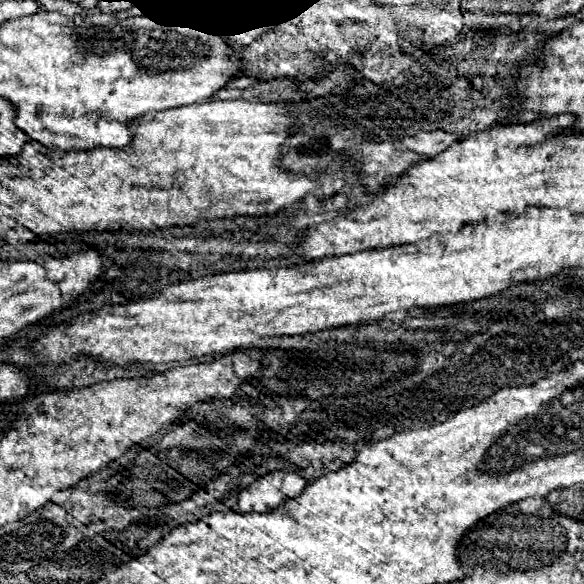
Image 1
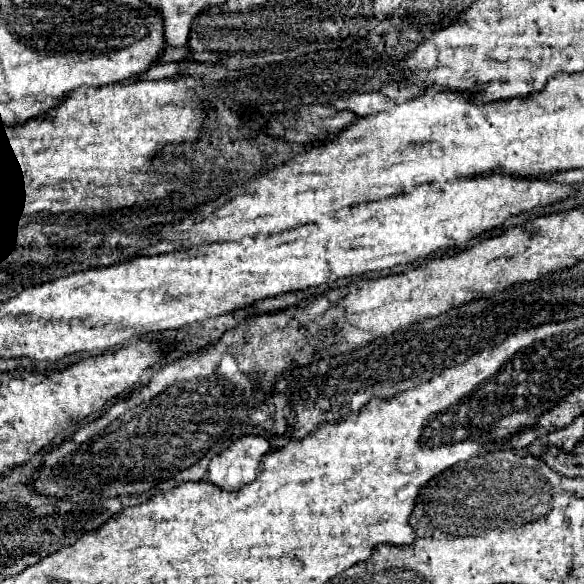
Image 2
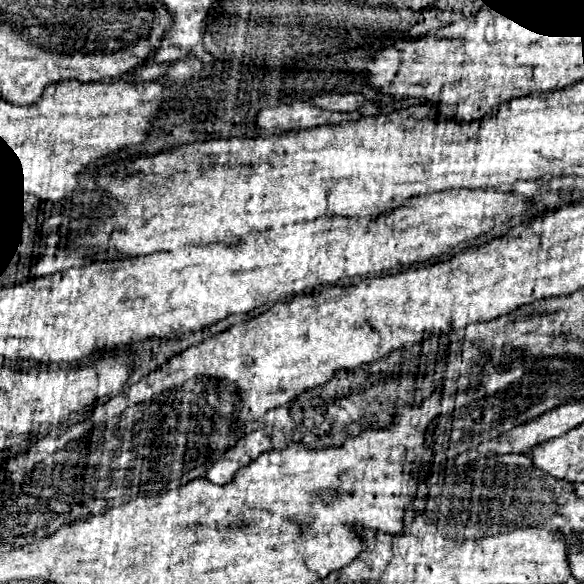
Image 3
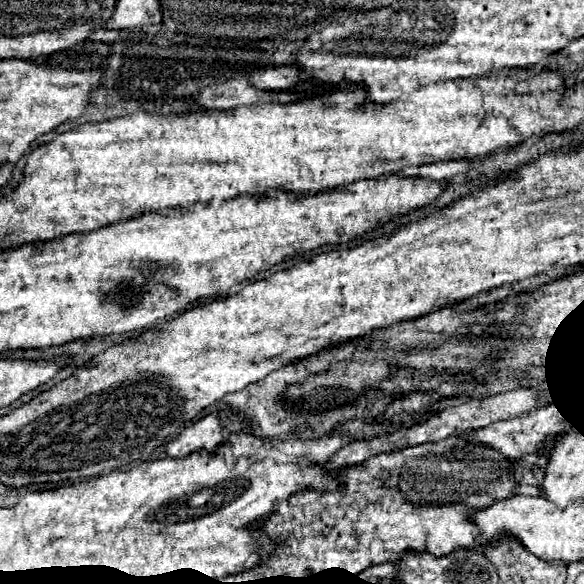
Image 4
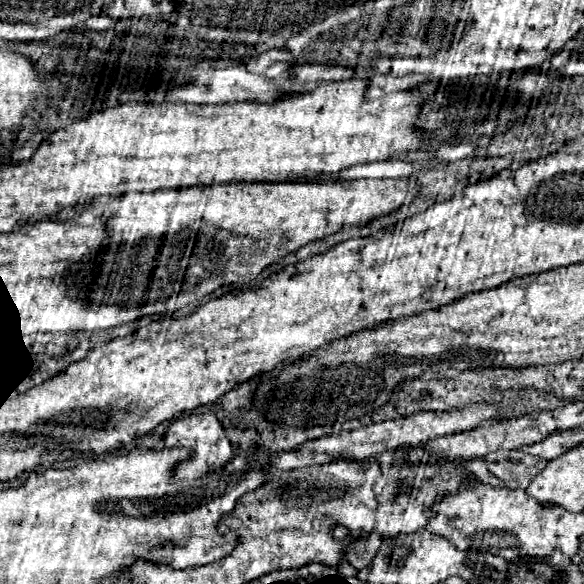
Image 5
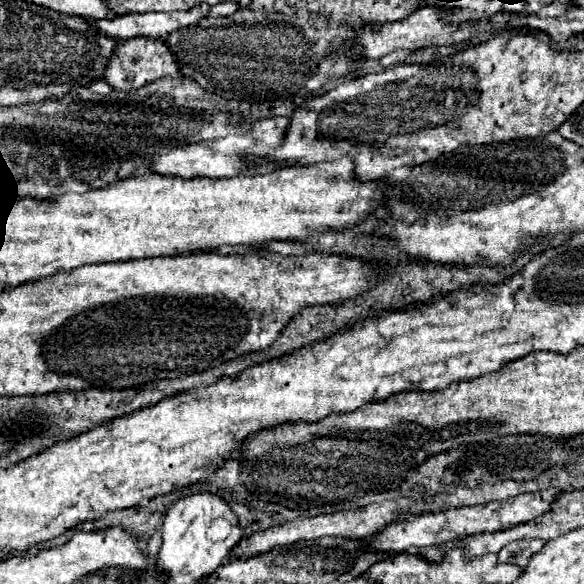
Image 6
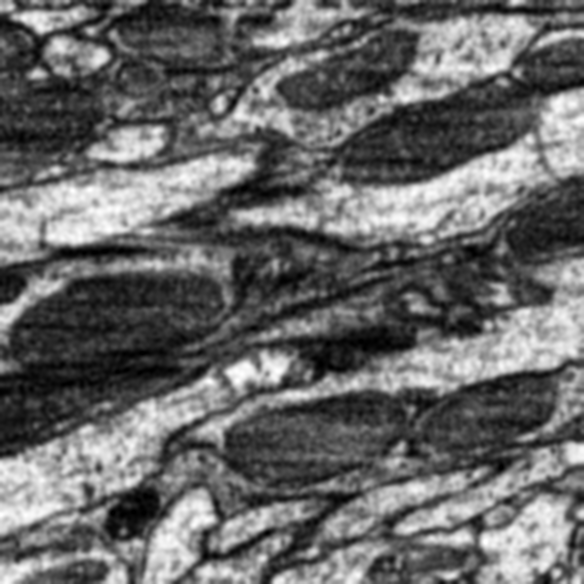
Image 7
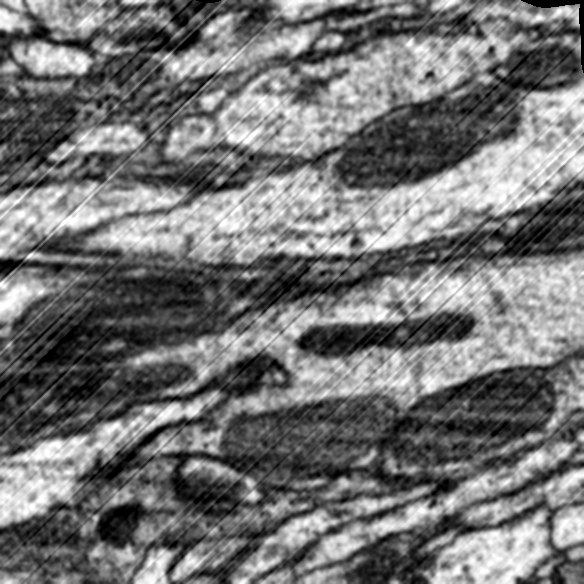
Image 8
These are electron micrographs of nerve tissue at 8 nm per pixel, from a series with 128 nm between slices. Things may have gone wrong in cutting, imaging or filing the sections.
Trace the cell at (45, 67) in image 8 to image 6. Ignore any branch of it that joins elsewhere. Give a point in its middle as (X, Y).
(137, 62)

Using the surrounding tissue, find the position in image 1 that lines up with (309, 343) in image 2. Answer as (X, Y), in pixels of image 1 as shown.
(335, 381)

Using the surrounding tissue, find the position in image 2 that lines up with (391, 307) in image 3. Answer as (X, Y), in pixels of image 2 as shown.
(374, 308)

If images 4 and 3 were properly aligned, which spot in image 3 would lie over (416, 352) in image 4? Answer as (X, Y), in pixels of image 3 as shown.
(448, 376)

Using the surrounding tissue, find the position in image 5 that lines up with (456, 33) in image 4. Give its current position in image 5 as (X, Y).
(478, 28)

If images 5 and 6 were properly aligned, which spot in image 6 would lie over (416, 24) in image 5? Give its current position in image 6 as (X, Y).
(438, 96)

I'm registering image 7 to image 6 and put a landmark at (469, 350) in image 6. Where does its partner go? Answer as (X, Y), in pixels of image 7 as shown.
(450, 307)

